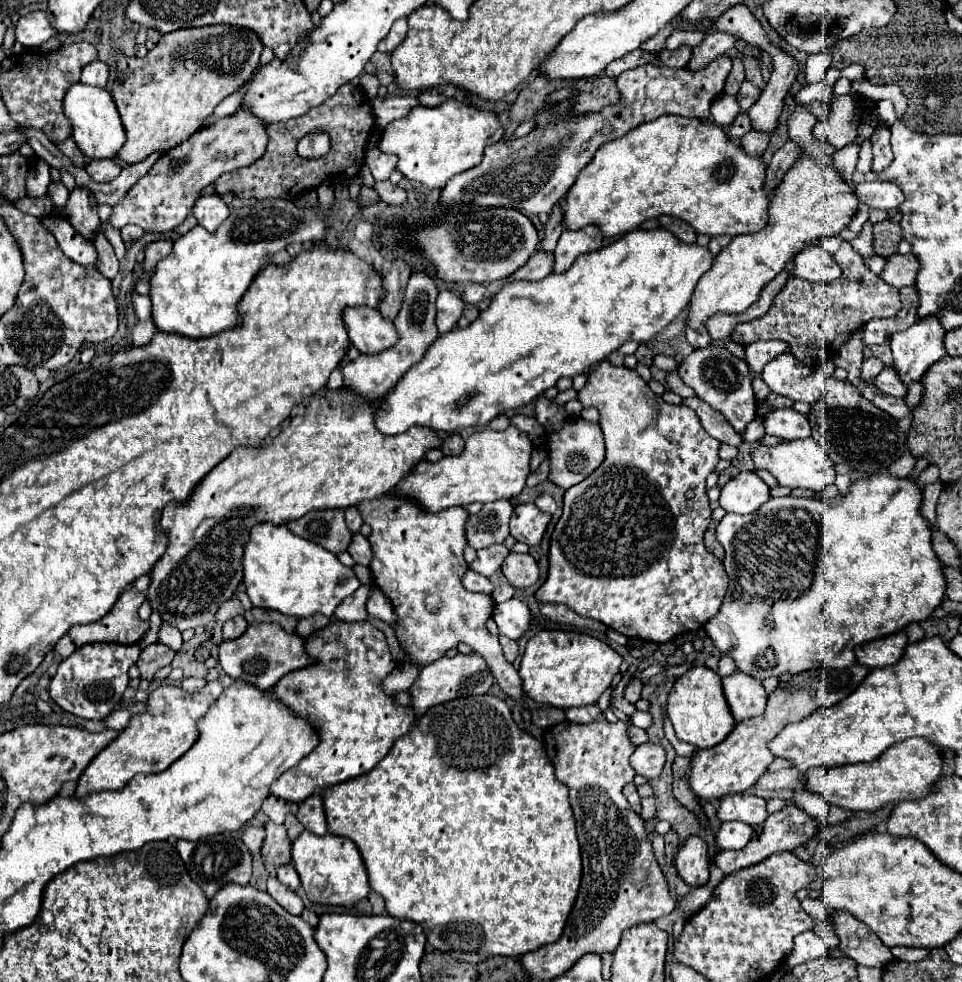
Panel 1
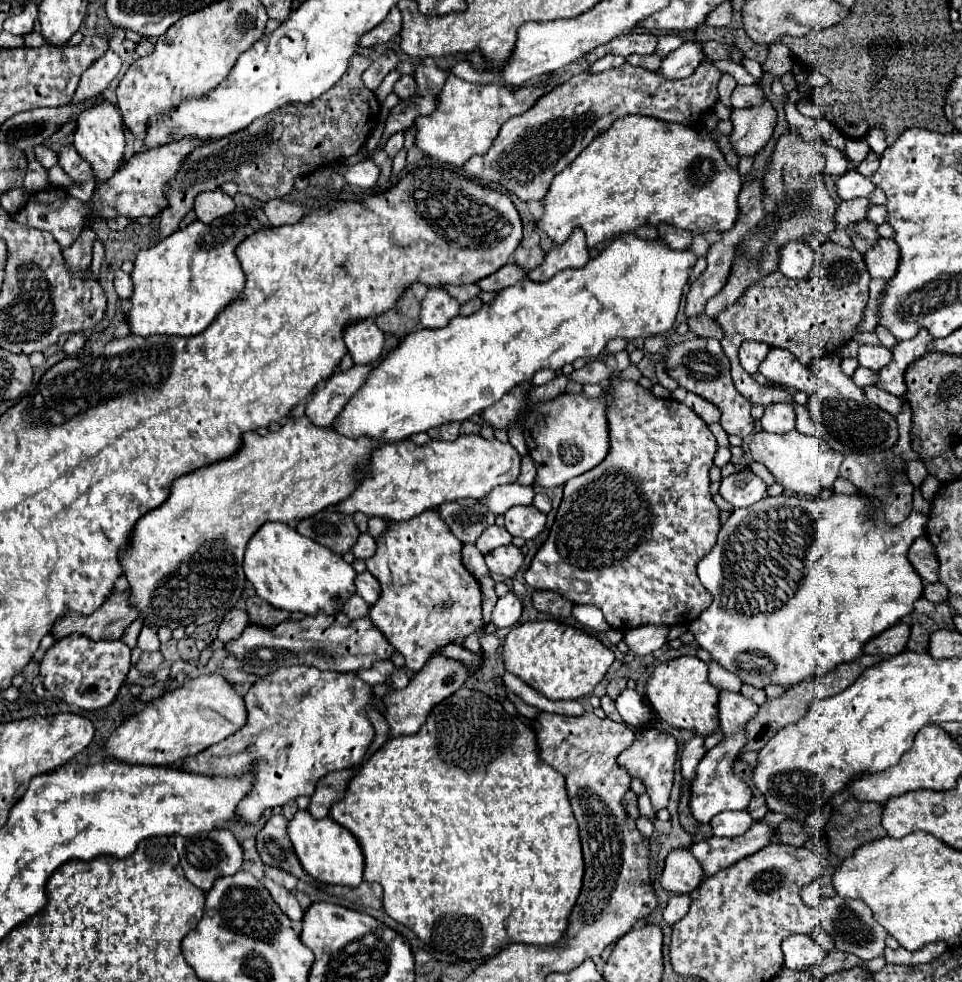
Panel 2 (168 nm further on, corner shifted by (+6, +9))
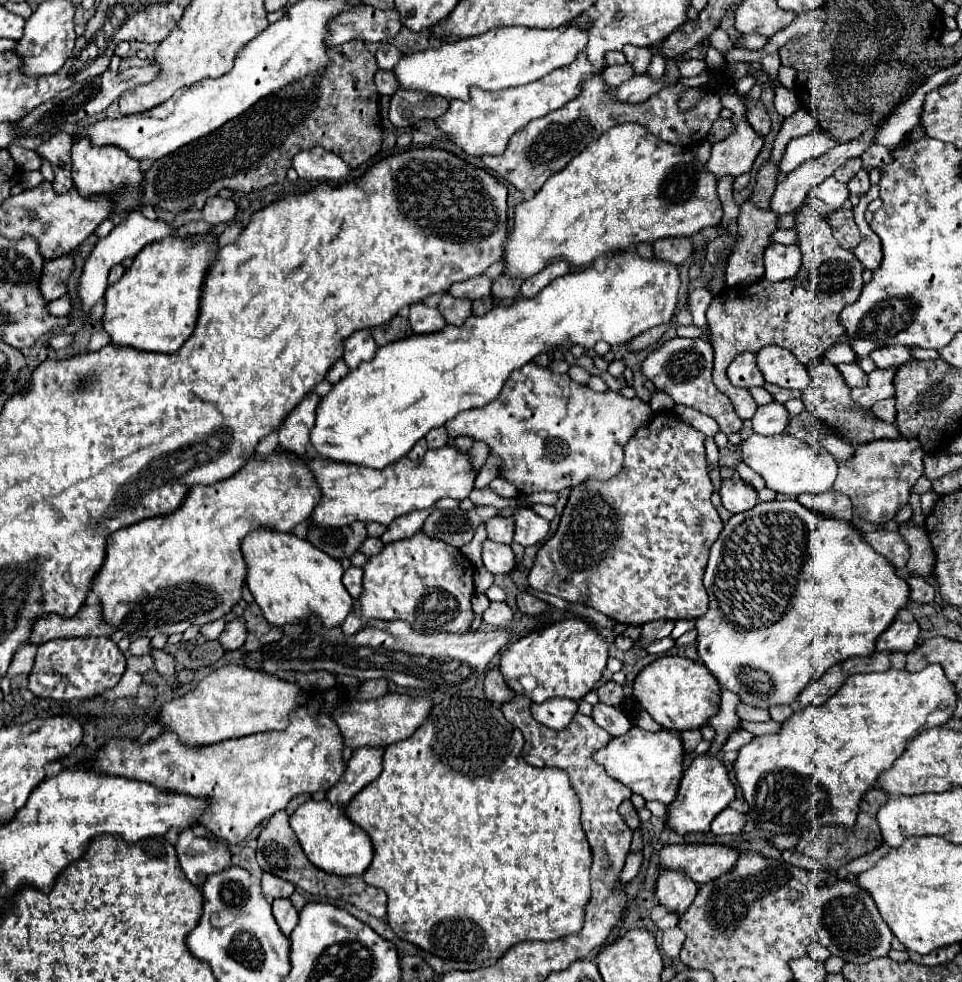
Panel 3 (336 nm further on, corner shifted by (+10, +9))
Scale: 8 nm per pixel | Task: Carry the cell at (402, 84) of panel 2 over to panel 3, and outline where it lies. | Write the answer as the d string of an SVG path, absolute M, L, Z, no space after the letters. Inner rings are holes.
M377 71L375 73L375 85L379 95L387 95L391 97L399 87L397 87L397 77L393 75L393 71Z

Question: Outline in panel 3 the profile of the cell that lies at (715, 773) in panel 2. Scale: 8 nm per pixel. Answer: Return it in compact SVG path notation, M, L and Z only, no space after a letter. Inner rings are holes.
M711 753L697 755L681 779L675 801L669 805L667 821L669 821L671 829L675 829L681 835L685 835L689 831L709 831L713 817L717 813L721 813L725 807L729 807L729 803L735 799L735 793L737 793L737 789L731 783L727 769L725 769L723 761L719 759L719 755L711 755Z

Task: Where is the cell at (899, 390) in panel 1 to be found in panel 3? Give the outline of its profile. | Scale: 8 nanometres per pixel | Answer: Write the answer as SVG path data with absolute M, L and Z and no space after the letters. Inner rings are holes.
M847 363L847 365L839 365L837 367L841 371L841 375L845 377L849 387L865 387L867 385L867 375L859 369L857 363Z

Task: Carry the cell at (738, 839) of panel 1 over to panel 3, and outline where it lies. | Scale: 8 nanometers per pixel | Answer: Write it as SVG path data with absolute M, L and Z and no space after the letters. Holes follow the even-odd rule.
M727 807L725 811L721 811L713 823L711 823L711 831L715 835L725 835L725 833L739 833L745 827L745 815L733 811L731 807Z

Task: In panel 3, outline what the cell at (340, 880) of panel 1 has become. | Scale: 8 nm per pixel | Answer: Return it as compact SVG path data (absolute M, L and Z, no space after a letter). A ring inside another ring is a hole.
M307 801L291 815L291 829L295 831L309 861L325 873L339 877L361 875L373 859L371 839L363 829L345 817L343 807L339 805L331 805L327 801Z

